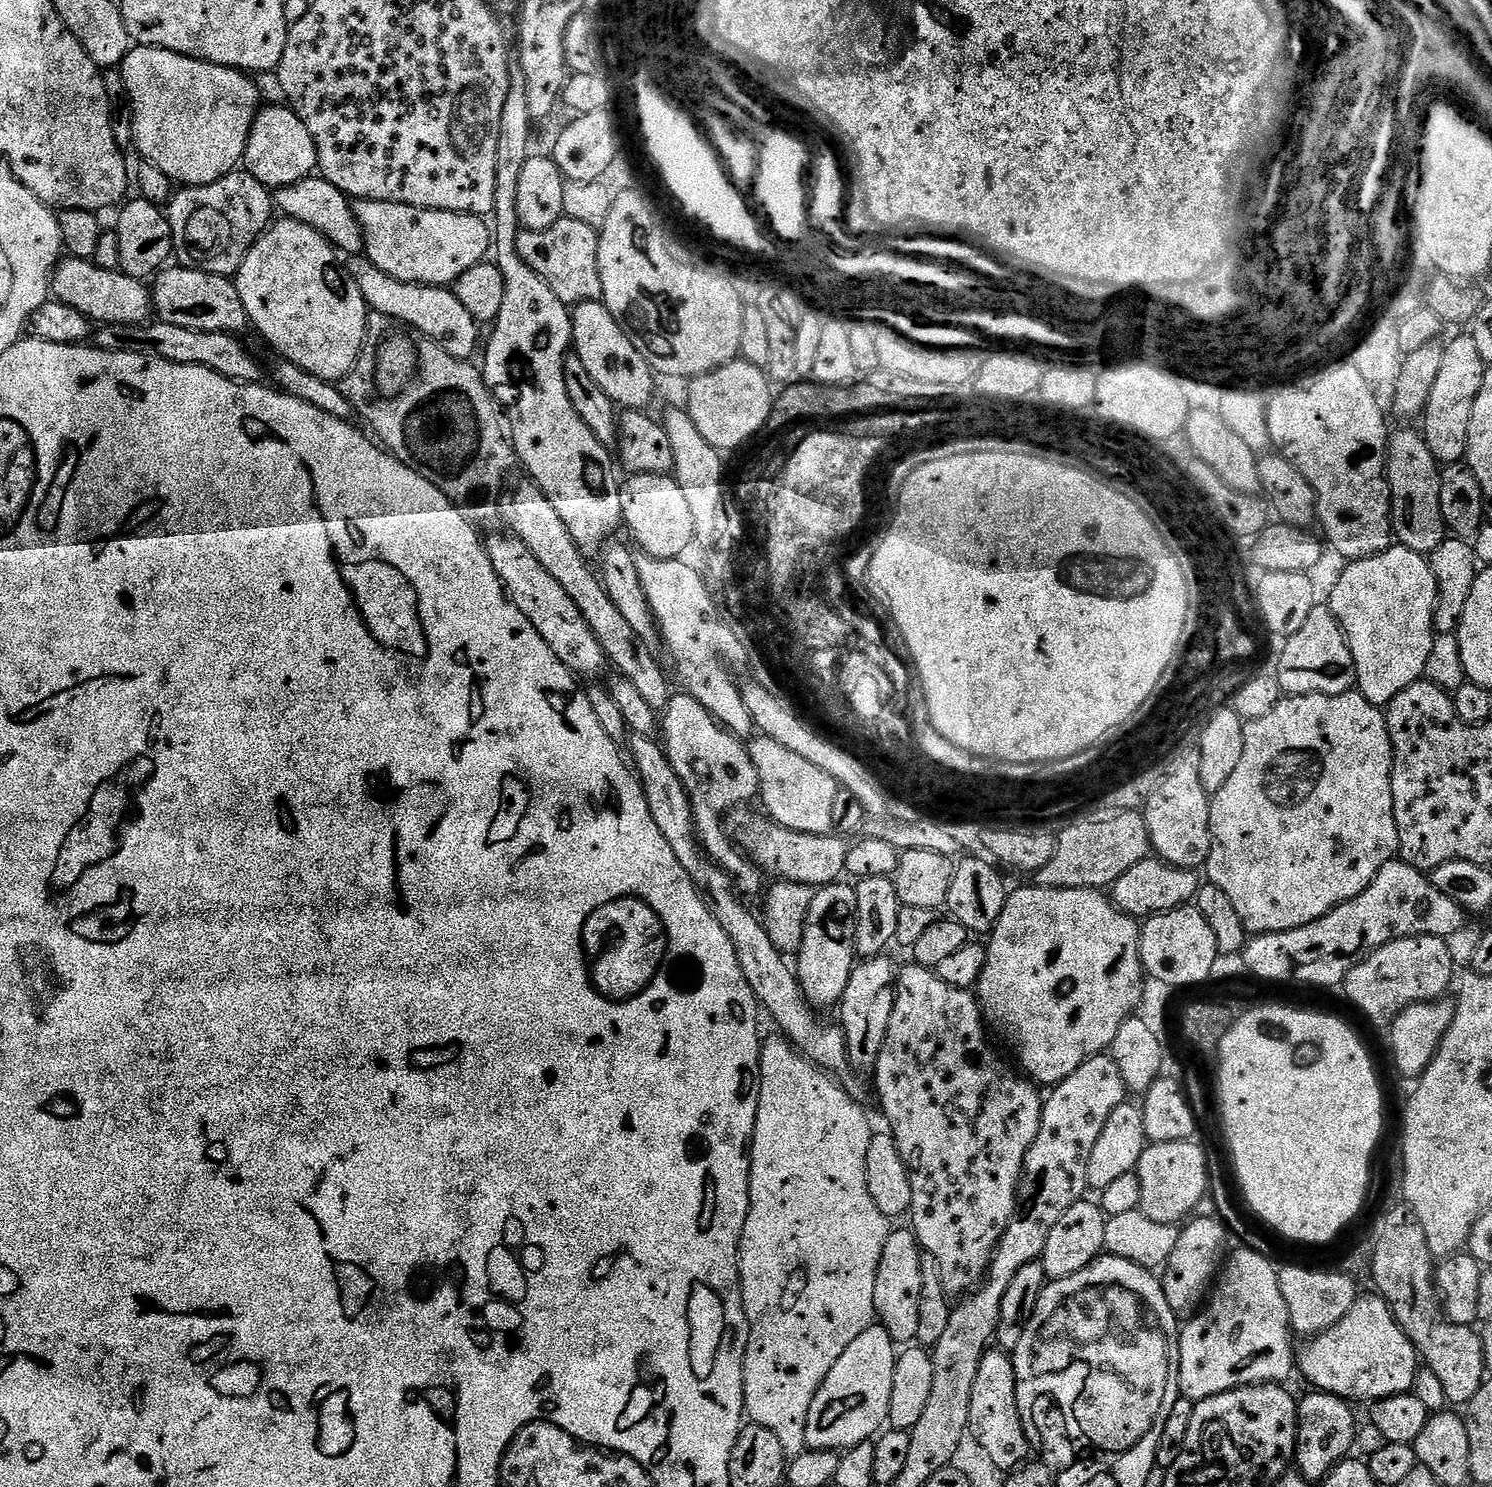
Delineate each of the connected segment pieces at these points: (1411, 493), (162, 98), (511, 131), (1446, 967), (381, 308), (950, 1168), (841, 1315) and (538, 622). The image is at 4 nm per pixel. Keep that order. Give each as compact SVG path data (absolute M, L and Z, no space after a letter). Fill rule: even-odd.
M1404 426L1401 432L1393 431L1388 442L1388 493L1392 496L1392 535L1399 547L1421 554L1431 554L1442 546L1446 529L1440 505L1441 465L1436 463L1430 446L1426 446L1419 431L1411 432Z
M143 46L133 47L129 51L128 57L124 59L122 71L124 73L124 85L128 91L128 103L132 106L132 143L135 151L140 151L138 154L140 160L158 166L158 170L162 170L162 174L166 174L166 178L170 178L173 185L189 188L201 188L207 184L218 182L222 177L229 176L241 167L246 142L250 138L250 130L254 126L254 118L262 107L260 92L256 89L256 84L252 81L255 79L251 75L242 73L237 68L227 68L210 62L202 62L165 48L146 48Z
M512 66L508 69L508 93L506 94L506 106L502 106L502 122L498 126L498 166L494 169L494 210L490 217L492 229L492 247L491 255L494 257L494 262L498 266L498 270L502 270L502 282L506 285L506 294L502 298L502 310L498 310L498 318L491 325L492 337L487 337L486 347L484 352L484 364L482 363L482 375L484 381L488 383L489 388L494 390L494 395L501 408L504 409L510 426L512 427L512 441L516 447L516 459L525 468L527 475L530 477L533 484L537 484L542 490L542 494L546 494L546 498L550 502L550 506L554 506L554 511L558 513L558 518L562 518L565 523L566 530L570 532L570 538L579 546L581 554L585 558L596 558L600 555L601 548L617 535L616 531L621 531L624 515L622 514L622 502L620 501L620 490L622 487L621 481L616 481L616 472L618 473L617 465L614 463L614 456L610 453L609 445L598 442L598 438L594 438L594 434L590 434L590 426L586 426L586 422L582 422L582 418L578 418L578 410L574 410L574 402L570 402L570 394L566 390L566 374L564 373L564 361L569 355L572 343L572 313L569 305L562 302L562 298L558 298L558 294L554 294L554 290L550 290L550 286L546 286L546 282L542 282L542 278L538 278L538 274L534 274L534 270L530 270L530 266L526 266L526 262L522 262L522 258L518 254L518 234L522 231L520 227L520 219L518 218L518 181L522 174L522 170L526 166L528 157L533 155L532 148L532 127L534 121L530 114L529 95L526 94L526 78L522 74L519 66Z
M1411 936L1386 942L1374 950L1360 964L1346 974L1342 991L1344 996L1365 1016L1376 1024L1391 1025L1396 1015L1412 1004L1424 1004L1428 1000L1439 1000L1448 987L1453 987L1454 965L1447 942L1443 936Z
M356 258L351 263L350 275L354 278L358 290L362 290L362 298L375 315L399 320L413 332L433 340L454 358L467 361L473 359L472 355L475 354L476 347L478 352L482 344L482 336L480 340L482 328L472 317L470 310L466 310L466 306L458 302L455 291L451 287L411 284L402 282L398 278L390 278L390 274L378 270L378 266L374 266L367 258Z
M909 963L909 968L901 967L896 977L896 997L894 1010L890 1014L890 1026L886 1030L886 1042L882 1042L882 1054L878 1054L878 1062L874 1073L874 1096L880 1099L880 1108L888 1119L887 1127L896 1139L898 1154L902 1154L902 1162L910 1178L912 1191L912 1207L910 1209L910 1227L916 1233L916 1240L923 1251L931 1254L938 1262L938 1274L942 1278L942 1286L949 1294L967 1294L977 1287L988 1274L988 1263L992 1260L992 1252L998 1246L1016 1205L1016 1191L1020 1185L1020 1175L1024 1169L1024 1159L1034 1146L1034 1138L1038 1138L1038 1130L1042 1122L1042 1092L1027 1075L1021 1074L1008 1064L992 1049L988 1041L989 1029L982 1015L980 1001L967 988L951 988L936 976L935 971L923 968L921 964Z
M775 1034L760 1046L760 1097L756 1125L750 1137L748 1157L748 1181L750 1182L750 1206L746 1214L746 1226L740 1239L740 1293L744 1313L748 1319L748 1345L744 1359L744 1410L747 1419L758 1426L766 1426L778 1438L785 1457L801 1456L808 1448L806 1442L806 1418L810 1414L810 1402L822 1386L826 1374L834 1370L834 1362L842 1358L846 1346L872 1327L876 1320L874 1306L874 1282L878 1278L878 1262L882 1262L882 1249L886 1238L894 1230L890 1218L874 1206L870 1198L870 1186L866 1186L866 1150L874 1135L874 1127L868 1121L865 1109L850 1098L850 1094L829 1073L819 1069L811 1060L797 1052L783 1035Z
M508 534L503 535L487 537L485 547L488 549L494 572L498 574L500 584L504 588L505 596L526 616L527 621L550 646L550 650L553 650L555 657L573 675L580 678L598 675L603 667L607 667L607 656L570 594L543 569L538 558L530 553L521 540Z

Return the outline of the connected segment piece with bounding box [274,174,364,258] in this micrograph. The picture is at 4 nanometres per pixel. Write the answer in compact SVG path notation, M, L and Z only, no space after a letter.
M319 174L307 176L305 180L290 186L282 186L274 192L274 208L281 217L318 230L332 243L333 248L341 253L349 252L349 257L356 258L364 252L364 236L360 232L358 218L352 215L352 206L353 201L342 190L338 190L338 186Z

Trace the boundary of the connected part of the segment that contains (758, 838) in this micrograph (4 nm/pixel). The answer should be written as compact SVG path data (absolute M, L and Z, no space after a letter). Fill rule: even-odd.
M759 815L741 826L738 844L761 873L768 875L769 872L777 881L789 880L792 883L808 884L812 889L835 884L845 875L846 854L850 847L847 839L835 834L802 834L798 830L776 824L767 815Z

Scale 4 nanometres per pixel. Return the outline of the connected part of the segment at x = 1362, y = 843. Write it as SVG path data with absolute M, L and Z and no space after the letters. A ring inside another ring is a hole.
M1359 690L1343 692L1337 696L1288 696L1281 698L1278 706L1266 714L1266 718L1249 720L1244 725L1244 745L1242 758L1238 758L1238 766L1234 774L1222 790L1218 790L1210 800L1210 834L1212 845L1206 865L1207 879L1218 890L1223 890L1234 910L1238 910L1238 918L1242 918L1242 926L1249 934L1265 936L1271 932L1298 930L1298 926L1306 926L1318 918L1322 918L1339 904L1354 899L1386 866L1386 862L1397 859L1400 843L1398 842L1398 826L1394 822L1394 798L1392 797L1392 743L1388 733L1387 715L1379 707L1372 705Z

